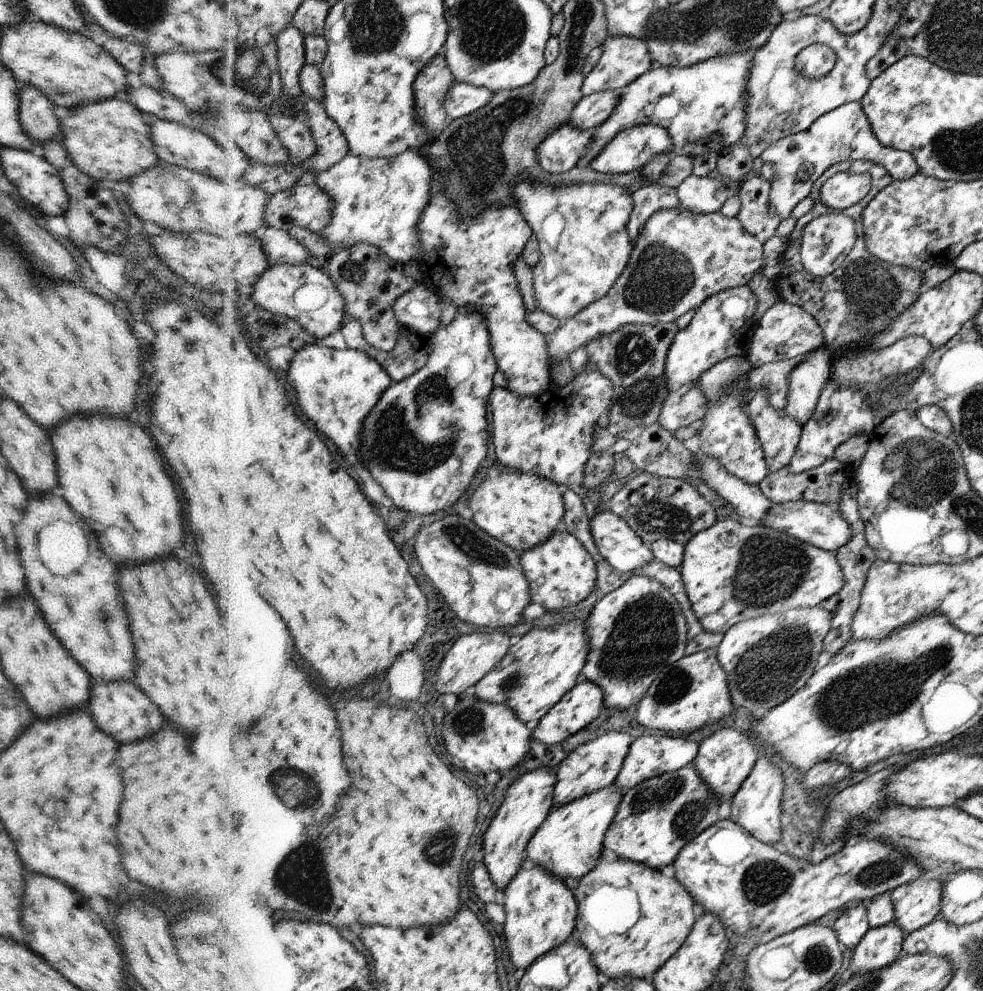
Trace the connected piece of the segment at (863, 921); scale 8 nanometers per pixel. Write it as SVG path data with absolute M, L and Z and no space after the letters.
M863 902L852 908L844 908L844 912L840 914L834 926L840 942L847 949L852 950L863 941L869 929L871 926L868 923L866 905Z

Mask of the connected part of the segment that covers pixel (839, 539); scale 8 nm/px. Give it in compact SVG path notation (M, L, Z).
M798 501L775 504L772 506L771 514L768 514L768 518L764 518L764 522L760 522L760 525L780 530L784 534L798 538L800 542L808 542L826 551L840 550L850 544L855 537L855 528L848 522L848 518L844 518L840 508L818 502Z

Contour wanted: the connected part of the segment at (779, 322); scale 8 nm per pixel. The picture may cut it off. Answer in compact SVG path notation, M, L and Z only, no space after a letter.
M779 301L760 318L754 337L750 340L748 362L754 368L762 368L766 363L784 361L816 351L824 346L823 328L815 316L808 314L803 307Z

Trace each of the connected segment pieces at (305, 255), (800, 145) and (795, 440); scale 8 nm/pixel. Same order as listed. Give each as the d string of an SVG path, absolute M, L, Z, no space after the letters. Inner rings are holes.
M275 227L266 228L260 234L260 239L263 240L263 245L268 255L268 260L272 264L291 263L291 264L306 264L312 260L312 252L308 246L302 245L296 238L293 238L290 232Z
M857 102L841 105L839 109L829 111L814 122L811 129L782 138L768 146L759 157L764 164L772 164L776 174L770 180L770 204L781 220L791 216L796 205L812 193L814 182L822 174L840 162L848 160L868 160L884 166L893 180L910 180L919 173L919 166L912 154L883 146L876 139L871 122Z
M758 388L747 404L752 423L758 432L763 455L770 472L789 466L802 436L802 427L788 412L776 410L768 404L768 390Z

